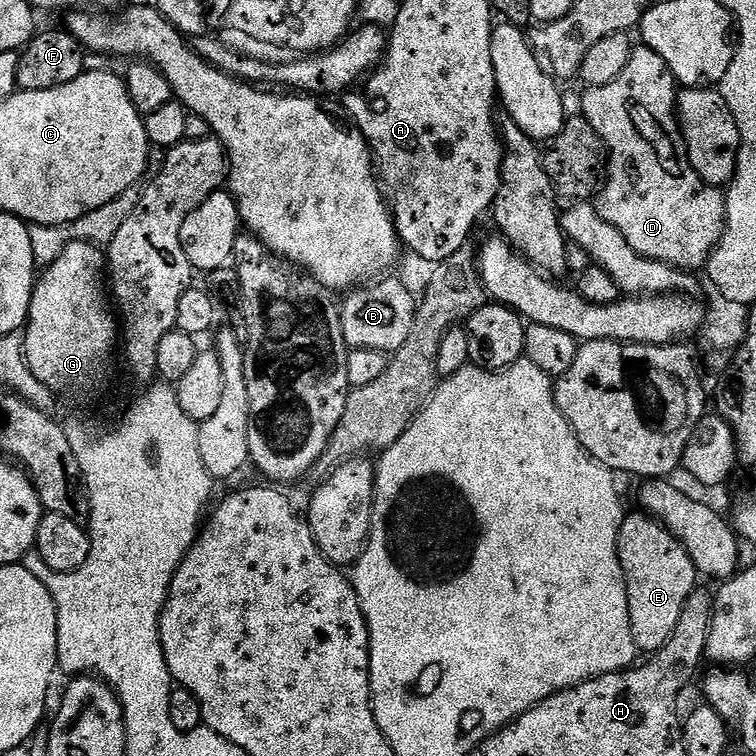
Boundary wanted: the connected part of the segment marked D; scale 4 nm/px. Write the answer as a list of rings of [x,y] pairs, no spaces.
[[[646,46],[633,47],[630,62],[626,62],[626,70],[622,70],[622,74],[618,74],[618,78],[614,78],[614,82],[610,82],[601,88],[593,88],[585,91],[585,93],[582,115],[584,119],[590,122],[590,126],[594,126],[594,130],[600,135],[601,140],[604,141],[604,147],[607,149],[606,179],[603,181],[602,187],[599,189],[598,199],[594,204],[596,211],[600,213],[603,220],[613,224],[613,226],[623,234],[626,238],[626,242],[640,256],[645,256],[651,260],[657,260],[663,264],[670,264],[673,268],[681,270],[696,270],[692,268],[703,269],[705,265],[707,265],[708,260],[712,257],[712,252],[718,245],[720,245],[720,239],[724,233],[726,196],[721,189],[711,188],[710,185],[704,182],[701,176],[697,176],[696,173],[691,171],[688,167],[688,157],[682,151],[681,141],[678,139],[677,133],[674,131],[673,120],[676,117],[678,85],[675,78],[672,76],[672,72],[668,69],[668,63],[666,63],[657,52],[650,50]]]

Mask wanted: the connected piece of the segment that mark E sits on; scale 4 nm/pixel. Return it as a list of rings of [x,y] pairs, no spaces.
[[[643,511],[625,515],[618,534],[618,550],[630,602],[630,630],[637,649],[654,654],[676,632],[686,598],[698,587],[698,573],[690,554],[660,521]]]

